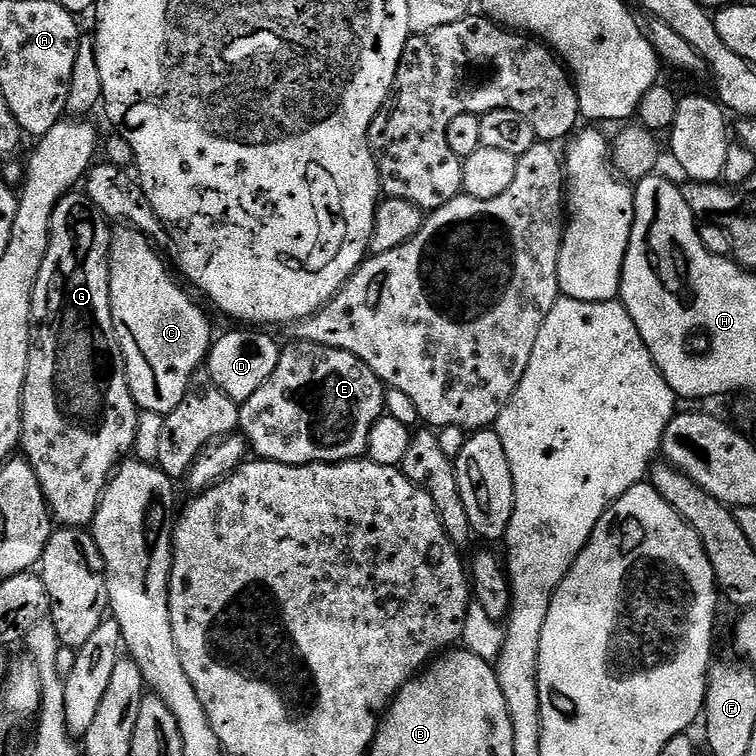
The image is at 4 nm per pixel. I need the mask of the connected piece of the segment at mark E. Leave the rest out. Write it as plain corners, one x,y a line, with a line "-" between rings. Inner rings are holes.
296,340
291,343
288,345
285,343
281,347
278,366
274,366
274,374
270,374
270,378
266,378
266,382
262,382
261,388
251,398
246,398
244,404
240,405
239,431
247,440
249,449
259,459
278,462
279,464
341,464
343,460
361,459
368,451
368,439
370,438
370,430
374,428
374,422
378,422
378,418
385,415
386,412
385,384
378,378
378,374
374,374
374,370
370,370
370,366
366,366
366,362
362,362
362,358
358,358
346,350
322,346
321,344
311,344
305,340

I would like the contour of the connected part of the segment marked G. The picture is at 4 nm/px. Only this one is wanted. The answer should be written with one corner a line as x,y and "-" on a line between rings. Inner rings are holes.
73,190
63,196
54,210
50,246
46,250
46,258
42,262
42,270
38,270
38,282
32,295
32,349
30,362
26,366
26,384
22,390
22,438
20,448
23,459
30,462
34,474
38,474
38,482
42,486
42,494
48,503
48,510
57,525
66,528
87,529
100,505
104,489
108,487
113,472
118,465
133,451
135,446
135,430
138,428
140,409
136,407
130,394
128,375
124,369
124,355
116,340
116,331
110,310
110,286
108,285
108,246
110,243
110,224
104,213
98,211
94,202
83,191

